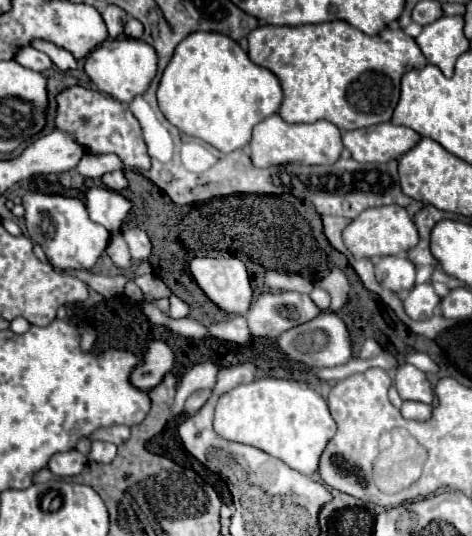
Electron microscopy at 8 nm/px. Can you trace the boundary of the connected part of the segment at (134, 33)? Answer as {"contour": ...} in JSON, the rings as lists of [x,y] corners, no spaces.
{"contour":[[[129,19],[125,23],[125,37],[129,37],[129,39],[141,39],[141,35],[143,35],[143,25],[137,19]]]}

